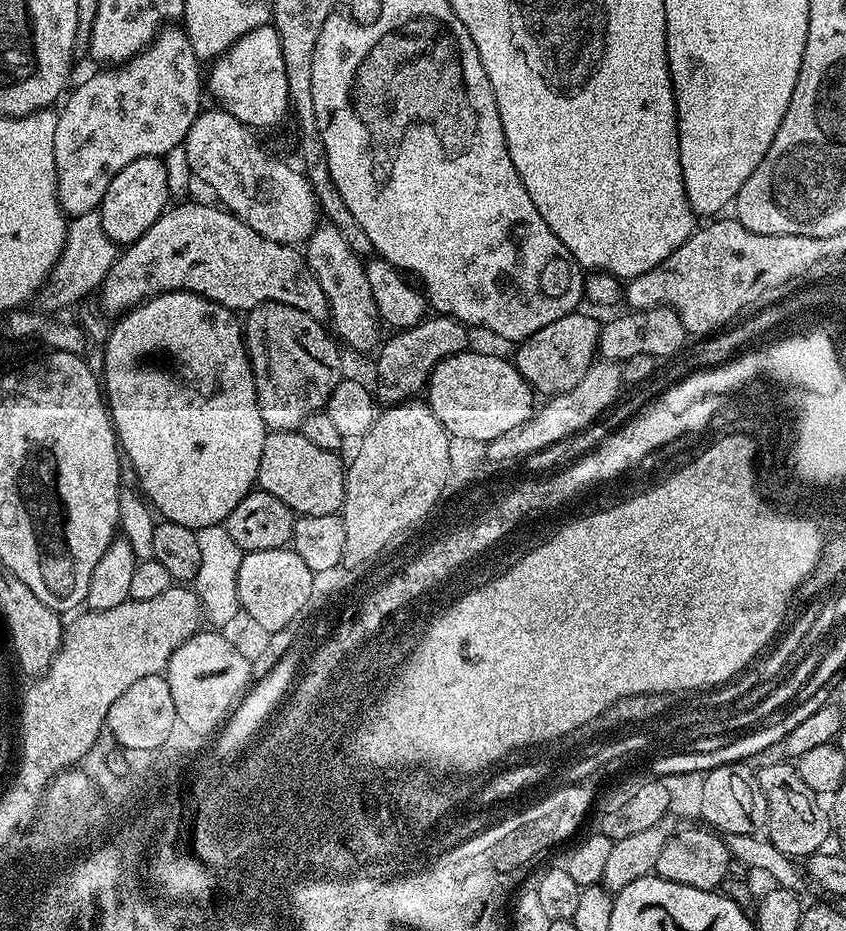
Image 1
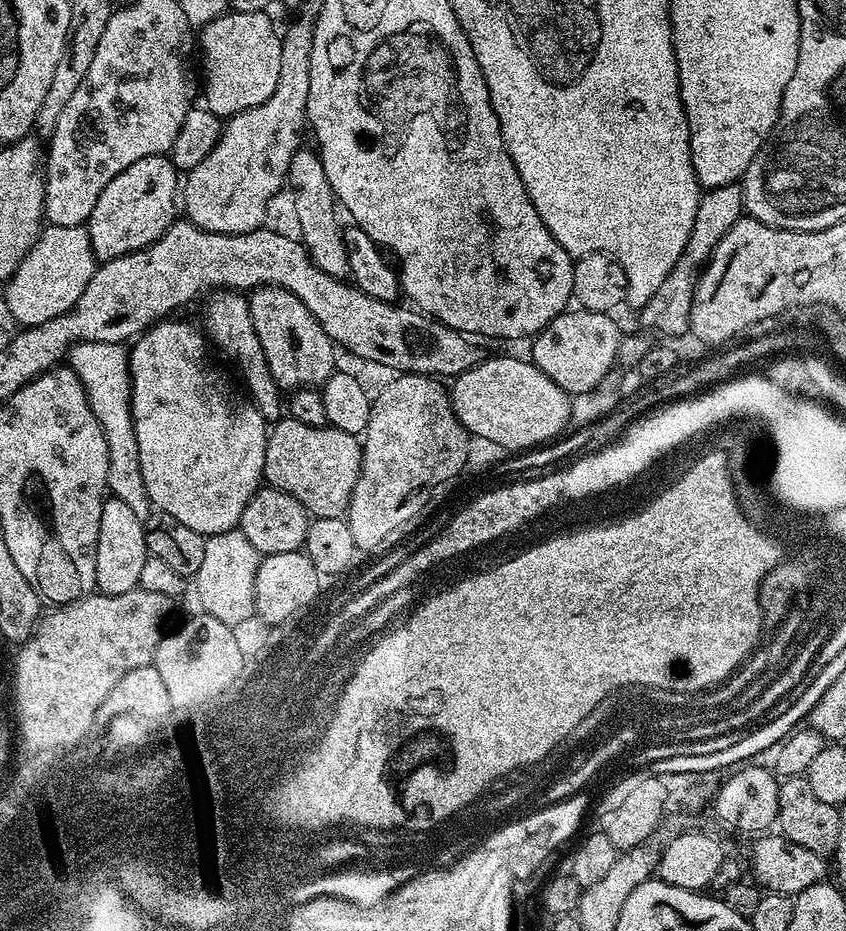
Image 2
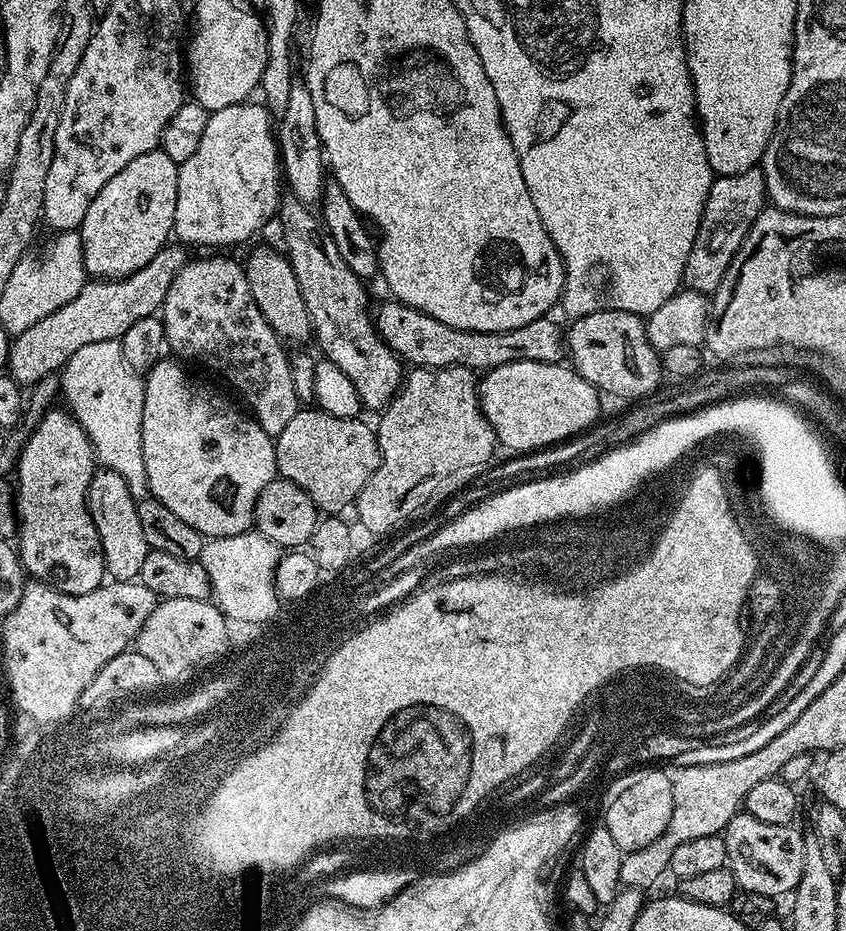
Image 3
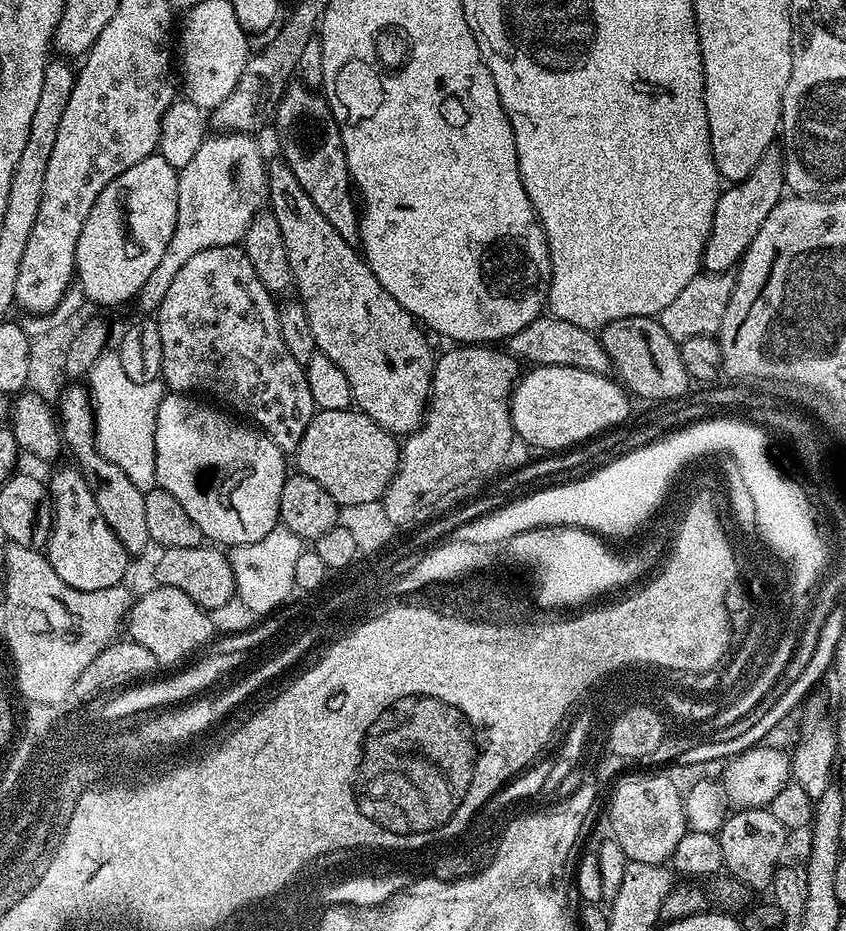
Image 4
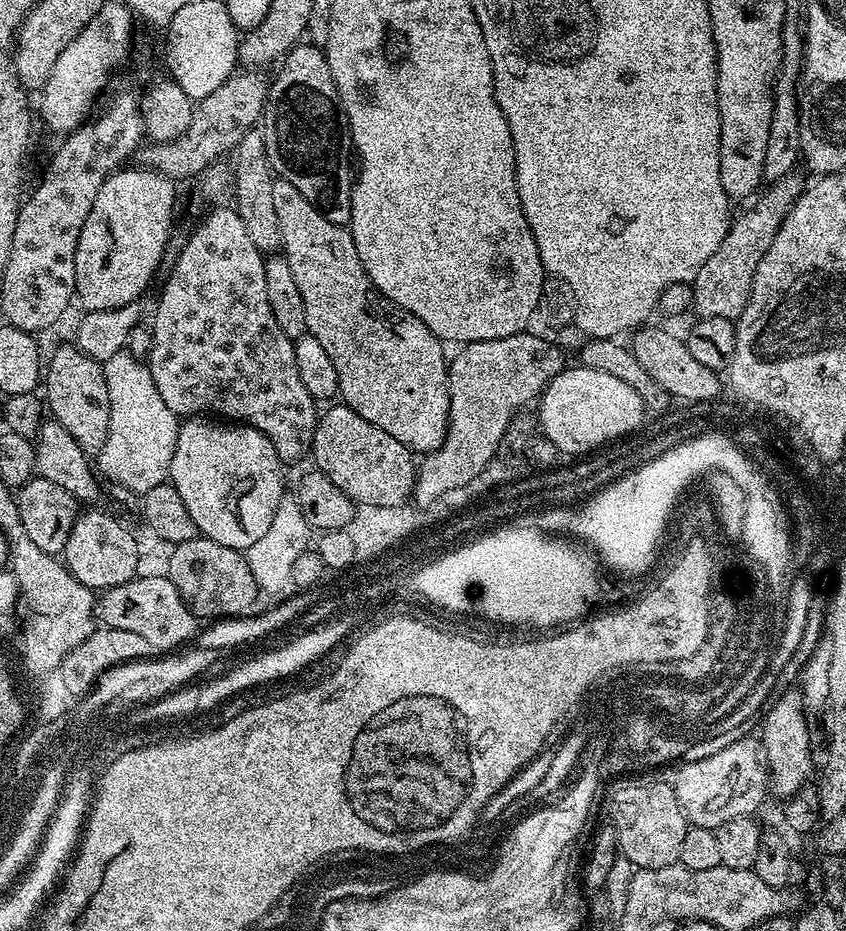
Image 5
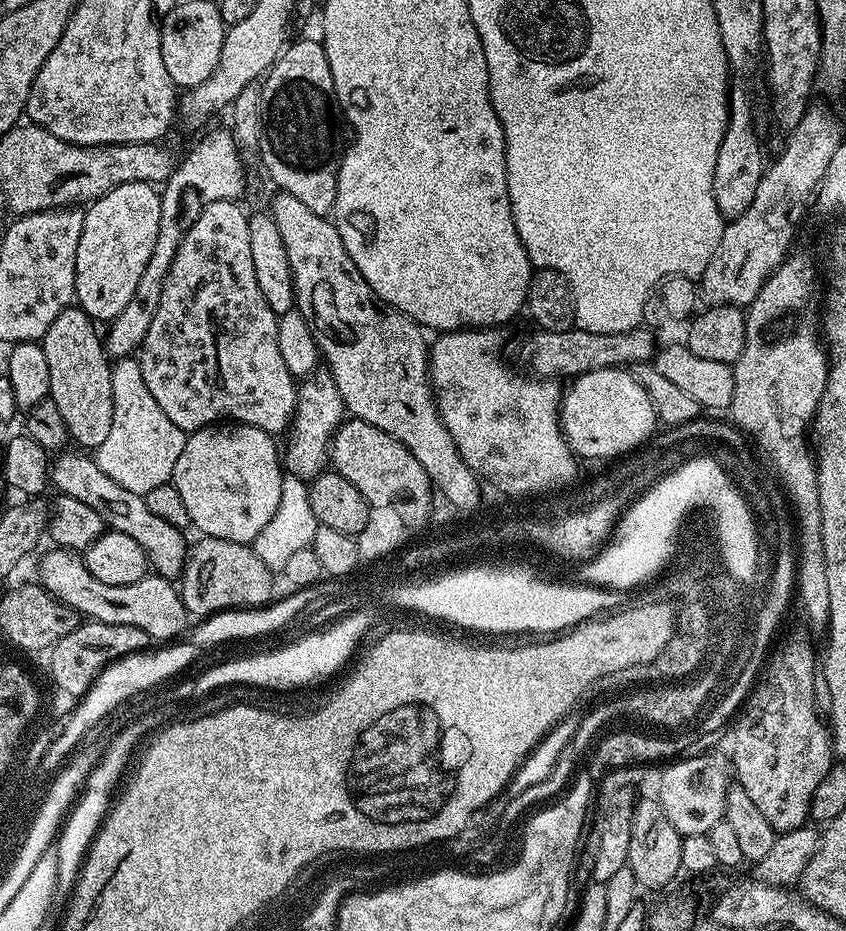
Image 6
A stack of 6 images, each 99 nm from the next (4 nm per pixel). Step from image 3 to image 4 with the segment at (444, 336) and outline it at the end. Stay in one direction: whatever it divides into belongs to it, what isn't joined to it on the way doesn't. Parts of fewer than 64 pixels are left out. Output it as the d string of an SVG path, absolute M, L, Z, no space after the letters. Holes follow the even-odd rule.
M541 314L534 322L530 322L530 326L522 326L518 334L509 336L506 350L513 358L528 366L541 364L570 366L599 376L608 376L613 371L610 358L600 344L599 335L595 331L574 326L574 322L559 320L557 316L551 314Z

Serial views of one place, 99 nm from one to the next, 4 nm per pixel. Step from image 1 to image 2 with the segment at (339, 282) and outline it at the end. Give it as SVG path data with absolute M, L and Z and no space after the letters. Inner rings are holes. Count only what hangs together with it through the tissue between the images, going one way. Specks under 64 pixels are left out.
M302 146L292 156L286 183L292 192L292 208L300 230L298 234L308 256L319 269L336 279L345 279L350 274L349 258L346 256L343 229L338 226L333 188L326 178L319 153L309 148Z

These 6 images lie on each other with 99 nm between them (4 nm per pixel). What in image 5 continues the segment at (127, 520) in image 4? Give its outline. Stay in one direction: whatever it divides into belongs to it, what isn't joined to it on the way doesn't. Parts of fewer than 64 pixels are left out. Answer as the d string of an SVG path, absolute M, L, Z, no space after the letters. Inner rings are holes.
M76 346L60 348L49 364L47 361L42 392L51 419L66 426L70 438L82 446L87 456L99 457L102 446L106 446L106 434L110 434L110 390L106 390L103 363L88 357Z

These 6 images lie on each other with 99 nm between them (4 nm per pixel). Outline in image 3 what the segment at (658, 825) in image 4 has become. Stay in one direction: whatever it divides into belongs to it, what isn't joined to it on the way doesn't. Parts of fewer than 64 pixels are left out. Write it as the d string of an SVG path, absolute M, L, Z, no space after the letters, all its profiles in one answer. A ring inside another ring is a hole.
M637 766L631 770L621 771L620 777L604 792L604 820L602 826L610 830L614 842L618 842L621 852L627 854L650 846L650 842L662 838L666 826L670 826L670 813L674 811L674 790L672 776L664 773L660 766Z

